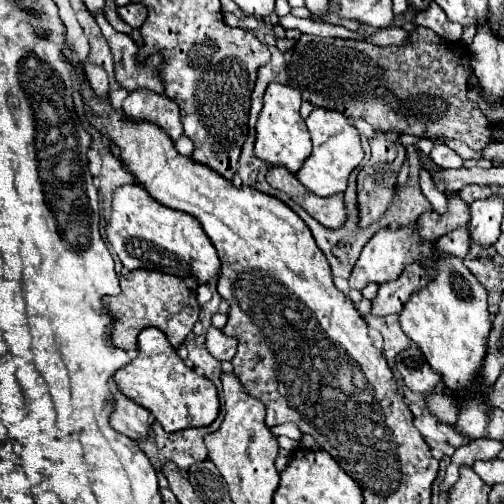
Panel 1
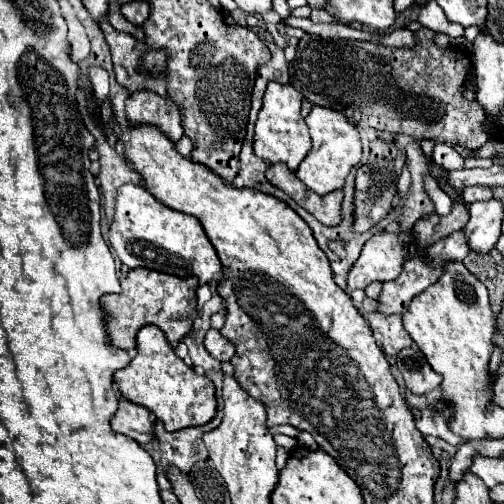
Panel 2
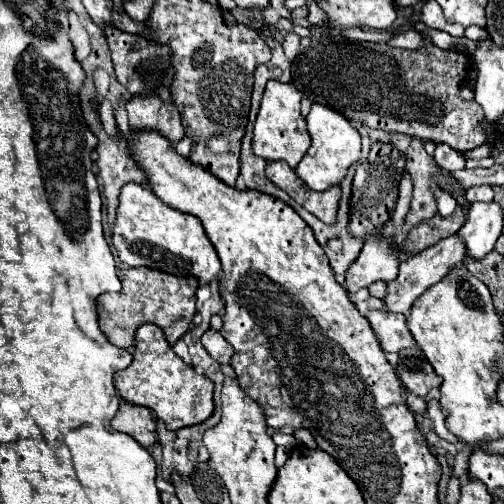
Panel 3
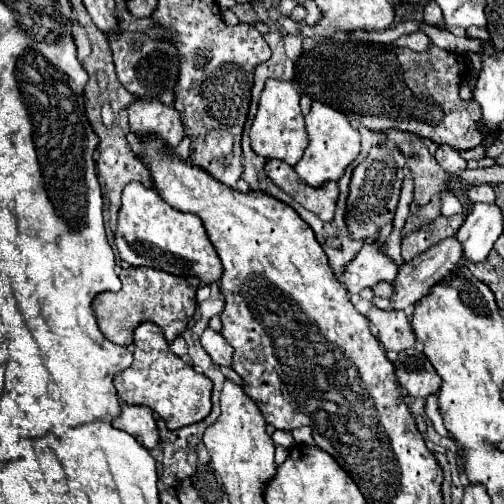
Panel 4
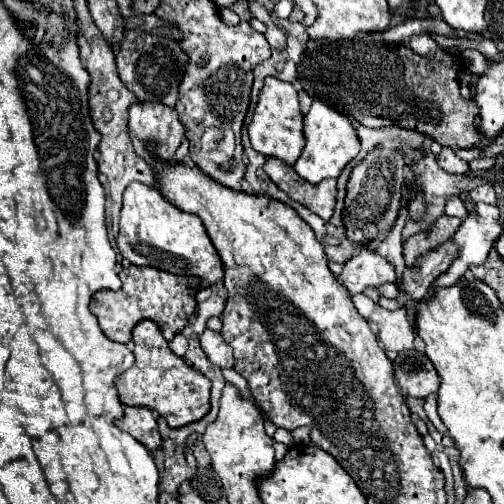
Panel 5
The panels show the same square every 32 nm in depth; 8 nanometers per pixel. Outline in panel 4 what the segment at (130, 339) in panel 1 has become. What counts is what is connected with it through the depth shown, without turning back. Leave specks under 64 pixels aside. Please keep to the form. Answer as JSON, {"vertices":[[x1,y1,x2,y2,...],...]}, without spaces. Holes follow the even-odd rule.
{"vertices":[[134,266,124,268,120,272,120,280,122,280,120,292,116,294,100,292,92,302,94,306,92,310,98,318,98,326,108,340,112,340,114,344,128,346,132,342,134,328,146,320,158,324,168,342,172,342,178,334,184,332,196,310,196,290,200,286,200,280,192,278,192,282,188,282,182,276,174,276,162,270,134,268]]}

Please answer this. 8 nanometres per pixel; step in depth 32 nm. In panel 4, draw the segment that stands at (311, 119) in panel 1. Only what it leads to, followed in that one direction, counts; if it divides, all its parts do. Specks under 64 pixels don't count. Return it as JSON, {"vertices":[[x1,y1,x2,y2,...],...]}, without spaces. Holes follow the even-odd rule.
{"vertices":[[320,102,312,104,310,114,306,116,306,134,308,134,308,148,304,150,304,156,298,160,294,166,296,174,308,182,310,186,322,186,328,180,336,180,344,174,346,166,352,164,360,152,360,134,348,118,344,118,340,112,334,108,328,108]]}

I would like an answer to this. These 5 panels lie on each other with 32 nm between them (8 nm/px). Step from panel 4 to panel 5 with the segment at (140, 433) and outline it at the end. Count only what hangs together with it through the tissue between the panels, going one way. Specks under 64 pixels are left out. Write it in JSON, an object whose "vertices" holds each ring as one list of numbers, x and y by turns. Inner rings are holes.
{"vertices":[[124,408,124,418,116,420,116,426,128,434,132,434,140,444,144,444,150,452,162,446,158,424,154,414,148,408]]}

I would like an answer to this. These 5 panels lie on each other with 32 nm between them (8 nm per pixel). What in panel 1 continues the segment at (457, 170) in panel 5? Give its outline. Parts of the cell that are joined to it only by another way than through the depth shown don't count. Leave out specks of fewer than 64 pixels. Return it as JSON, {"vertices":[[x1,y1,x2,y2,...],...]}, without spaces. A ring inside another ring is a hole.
{"vertices":[[440,142,434,144,430,158,440,168,462,168,462,164,464,164,464,160,452,148,448,148,446,144,440,144]]}

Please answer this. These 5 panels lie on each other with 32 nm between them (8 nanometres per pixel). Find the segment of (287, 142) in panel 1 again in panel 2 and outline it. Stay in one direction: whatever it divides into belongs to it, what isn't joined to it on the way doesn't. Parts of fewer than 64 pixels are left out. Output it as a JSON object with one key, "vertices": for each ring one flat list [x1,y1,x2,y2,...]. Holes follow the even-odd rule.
{"vertices":[[270,82,262,100,262,108,256,120,256,134,254,134,254,154,268,164,284,162,290,170,296,170,298,164,310,150,310,134,304,118,300,116,300,102,302,96,290,84]]}

